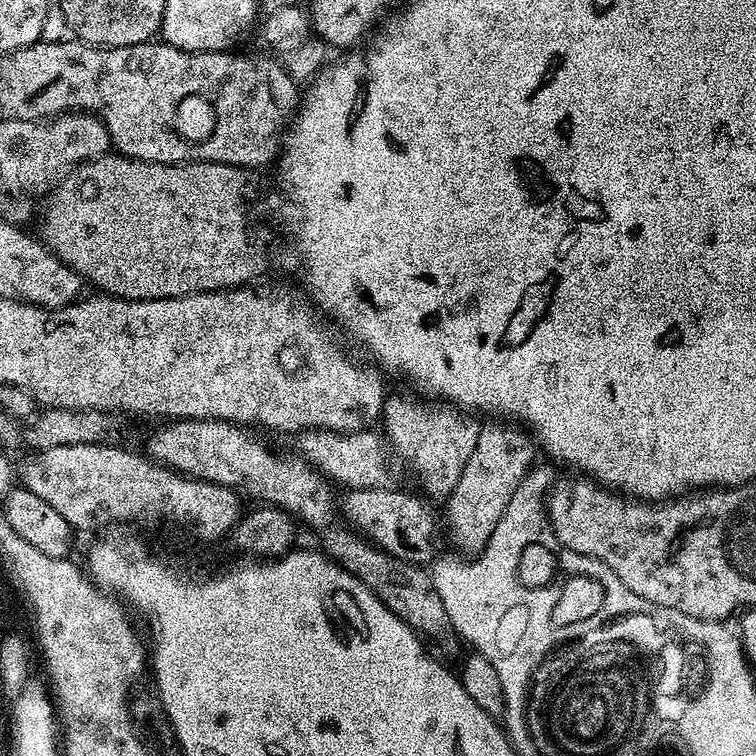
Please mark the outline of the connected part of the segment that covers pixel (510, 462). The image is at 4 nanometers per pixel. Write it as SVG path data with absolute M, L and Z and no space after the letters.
M512 422L496 423L500 424L485 423L481 427L478 446L474 446L474 454L470 454L470 462L466 462L466 470L462 470L458 486L454 486L446 501L448 540L460 554L478 554L486 542L490 542L490 534L504 517L510 498L514 498L520 483L533 471L532 459L536 452L538 456L533 437L523 427Z

